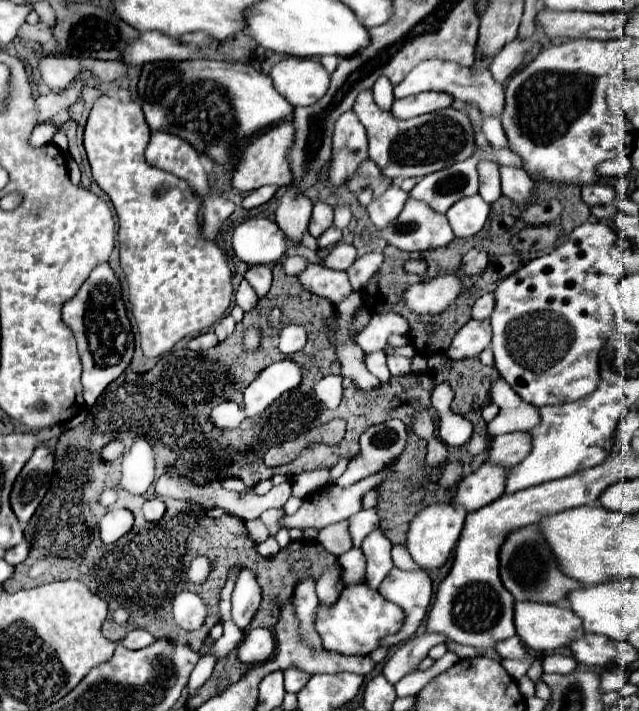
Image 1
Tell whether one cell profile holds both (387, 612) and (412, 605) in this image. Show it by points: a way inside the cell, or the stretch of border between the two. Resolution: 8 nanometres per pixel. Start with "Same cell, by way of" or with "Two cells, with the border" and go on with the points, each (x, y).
Two cells, with the border (378, 589), (378, 592), (386, 600), (397, 604), (405, 614), (404, 623), (400, 631), (394, 635), (386, 636), (380, 642), (381, 645)

